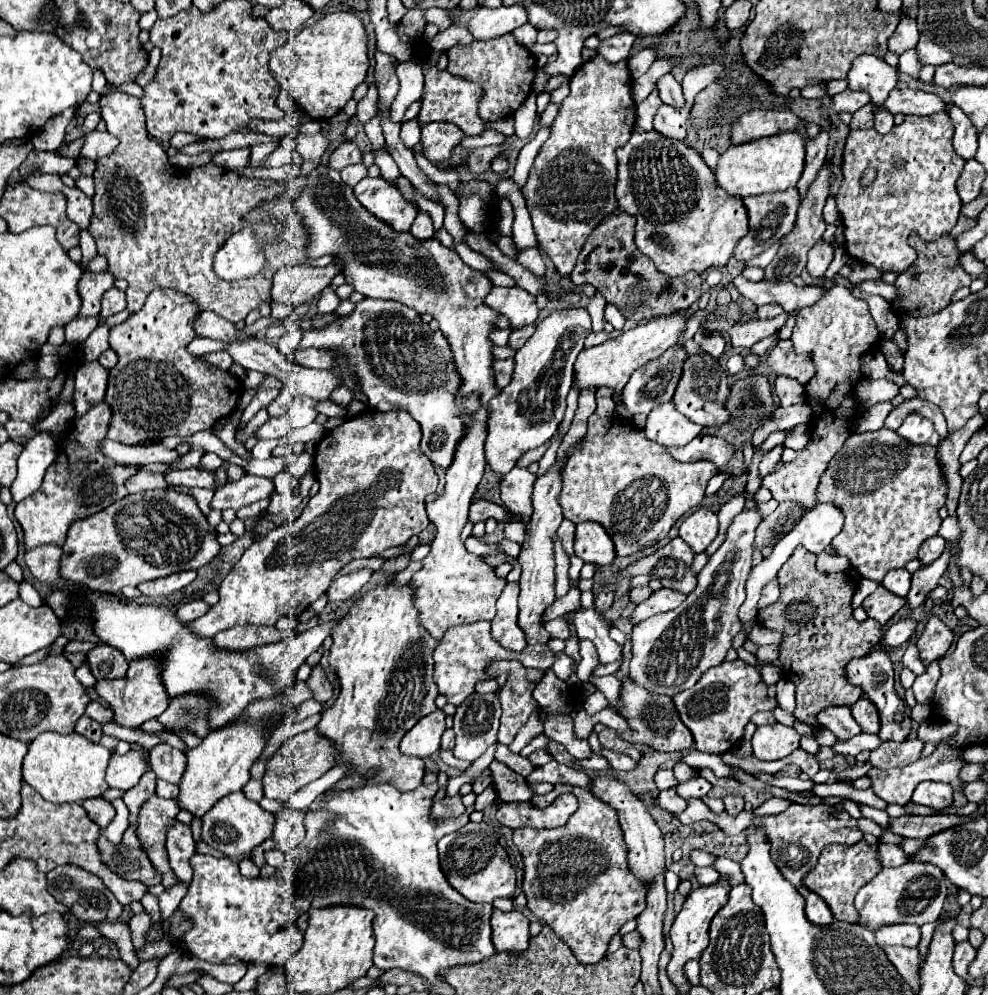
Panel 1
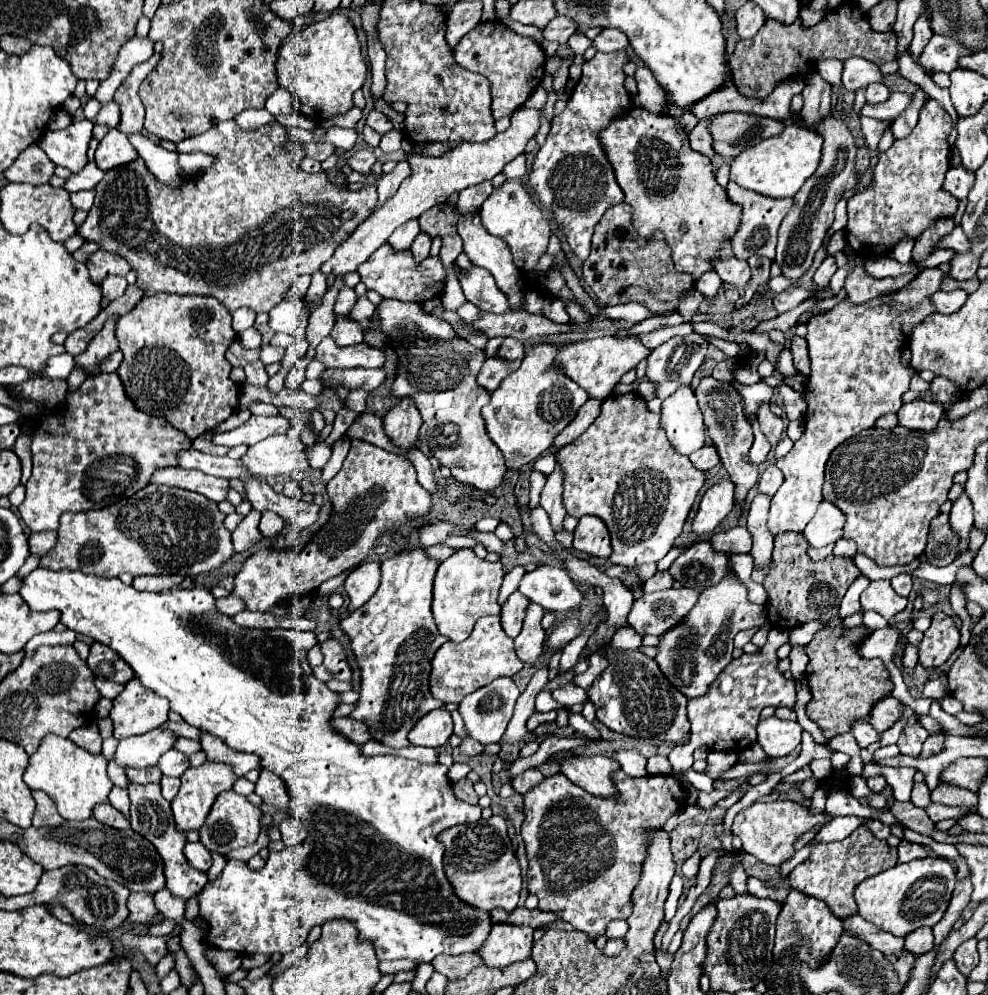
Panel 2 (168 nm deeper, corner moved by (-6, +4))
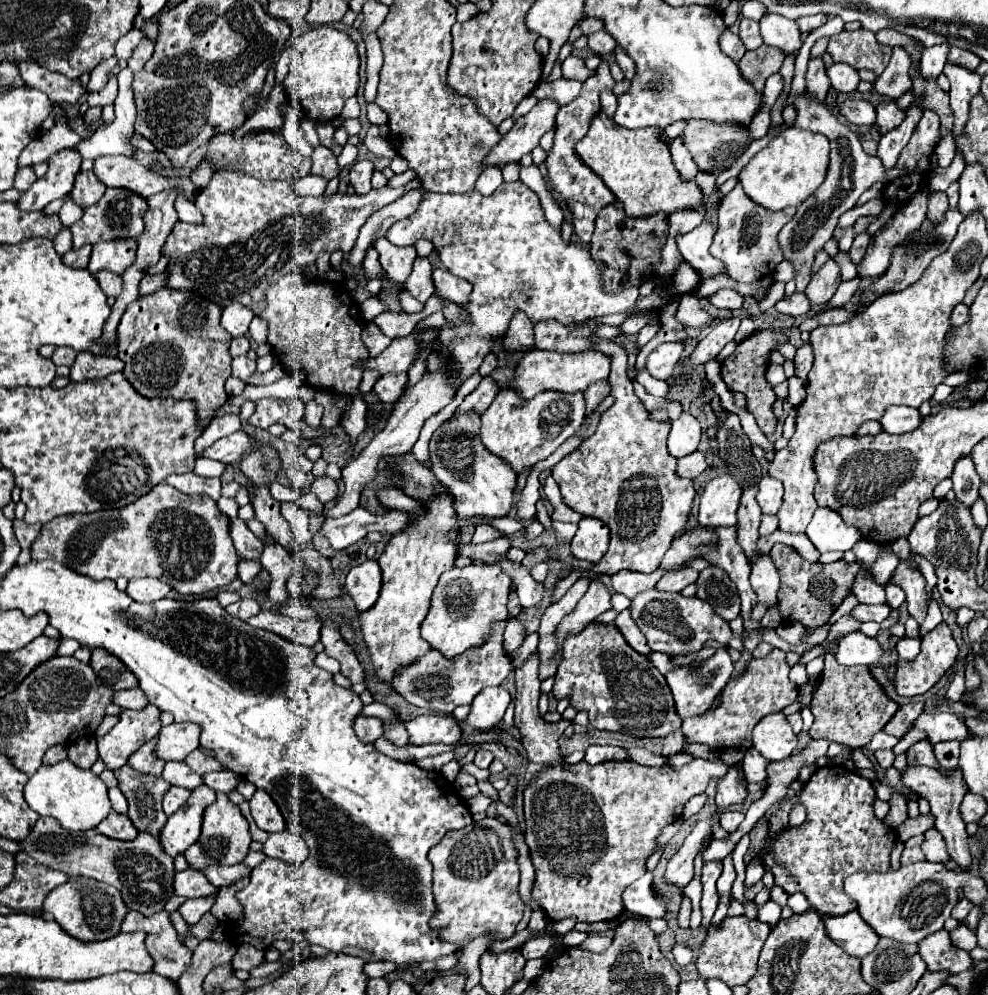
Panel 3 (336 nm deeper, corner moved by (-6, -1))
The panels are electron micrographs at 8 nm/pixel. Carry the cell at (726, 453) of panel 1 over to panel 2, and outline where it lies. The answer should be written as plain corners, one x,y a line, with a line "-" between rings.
704,445
690,455
690,461
694,463
694,467
698,467
702,471
708,471
714,465
720,463
720,457
718,457
718,451
716,451
714,445

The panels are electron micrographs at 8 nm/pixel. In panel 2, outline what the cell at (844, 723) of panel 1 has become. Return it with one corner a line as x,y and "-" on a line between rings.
854,719
850,733
854,735
854,739
860,747
868,747
870,743
878,741
878,731
866,719

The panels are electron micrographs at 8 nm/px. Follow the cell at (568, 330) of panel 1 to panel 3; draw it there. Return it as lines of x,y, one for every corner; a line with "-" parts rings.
504,388
496,394
490,408
482,414
482,444
492,454
504,458
518,474
546,460
568,436
584,422
584,394
542,392
532,400
520,400
514,390

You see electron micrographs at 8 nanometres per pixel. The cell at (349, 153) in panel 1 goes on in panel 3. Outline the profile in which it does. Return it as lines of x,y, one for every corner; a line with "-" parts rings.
358,160
350,170
350,184
354,186
356,194
368,194
372,190
370,178
372,178
374,166
370,160

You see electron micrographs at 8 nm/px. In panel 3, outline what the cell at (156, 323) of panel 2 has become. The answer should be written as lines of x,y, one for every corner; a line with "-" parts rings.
162,288
154,294
142,296
126,306
120,326
118,326
118,358
122,358
124,376
126,380
146,398
156,396
172,396
172,398
186,398
198,402
198,416
204,426
208,426
210,418
214,416
216,406
222,406
228,400
224,390
224,380
230,376
230,334
222,330
218,318
222,308
214,302
196,296
188,290
170,290

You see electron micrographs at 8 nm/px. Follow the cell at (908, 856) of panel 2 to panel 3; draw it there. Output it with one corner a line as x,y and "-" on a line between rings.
920,846
904,848
904,852
902,852
902,866
912,864
912,862
920,862
920,860
924,860
924,852
922,852

